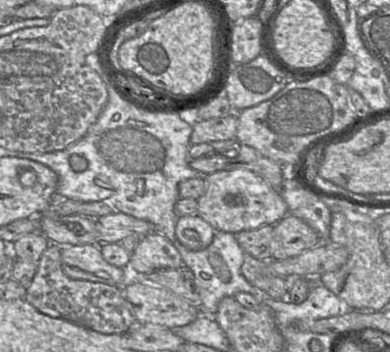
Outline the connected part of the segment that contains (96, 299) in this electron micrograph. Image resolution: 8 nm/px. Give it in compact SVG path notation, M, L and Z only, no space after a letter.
M50 243L42 254L24 299L45 315L63 318L104 334L124 334L137 325L134 308L124 297L122 286L69 278L62 269L61 246L57 244Z

